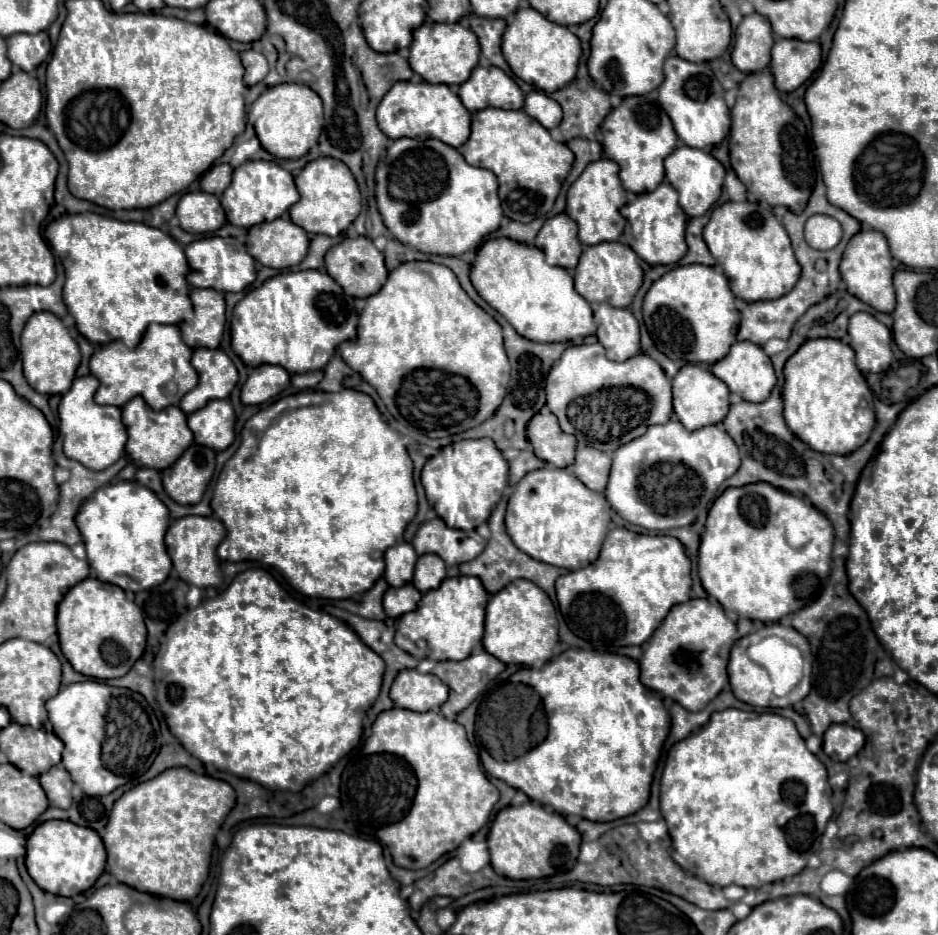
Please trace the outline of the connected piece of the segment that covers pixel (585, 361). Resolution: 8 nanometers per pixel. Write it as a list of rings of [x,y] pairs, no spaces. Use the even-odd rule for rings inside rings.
[[[601,344],[569,346],[553,364],[545,380],[545,394],[563,432],[573,434],[579,446],[613,454],[619,446],[643,436],[649,426],[665,424],[673,416],[671,380],[647,354],[637,354],[625,362],[607,360],[603,354]]]

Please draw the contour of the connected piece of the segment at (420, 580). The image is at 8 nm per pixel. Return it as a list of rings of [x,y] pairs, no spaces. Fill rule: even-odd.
[[[427,554],[421,556],[415,564],[415,576],[413,576],[413,584],[415,588],[419,588],[419,592],[429,592],[439,588],[439,584],[445,580],[445,564],[443,560],[439,560],[439,556],[435,554]]]

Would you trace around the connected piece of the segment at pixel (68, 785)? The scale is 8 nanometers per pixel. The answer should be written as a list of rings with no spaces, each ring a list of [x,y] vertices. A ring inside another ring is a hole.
[[[57,764],[49,772],[45,772],[39,780],[41,780],[41,786],[43,786],[51,806],[55,806],[55,808],[69,808],[71,806],[71,802],[73,802],[73,798],[71,798],[73,780],[61,764]]]

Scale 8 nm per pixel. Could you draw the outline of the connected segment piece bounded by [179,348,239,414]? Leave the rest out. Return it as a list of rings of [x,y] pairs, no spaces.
[[[197,348],[191,358],[193,368],[199,374],[197,386],[183,396],[179,408],[187,414],[203,408],[207,400],[221,400],[231,394],[235,384],[239,382],[239,372],[231,358],[221,350]]]

